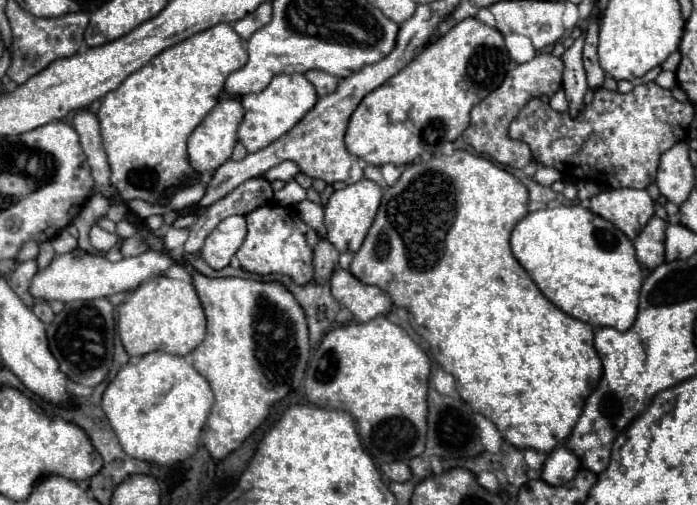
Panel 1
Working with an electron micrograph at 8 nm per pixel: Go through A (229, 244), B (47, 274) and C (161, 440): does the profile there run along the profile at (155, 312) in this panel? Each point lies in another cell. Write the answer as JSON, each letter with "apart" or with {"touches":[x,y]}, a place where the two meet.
{"A":"apart","B":{"touches":[144,281]},"C":{"touches":[161,351]}}

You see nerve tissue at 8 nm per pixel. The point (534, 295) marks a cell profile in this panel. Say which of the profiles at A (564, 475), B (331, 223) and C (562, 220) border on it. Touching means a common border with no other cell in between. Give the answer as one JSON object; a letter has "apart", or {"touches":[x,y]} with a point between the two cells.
{"A":{"touches":[555,448]},"B":{"touches":[373,221]},"C":{"touches":[535,282]}}

